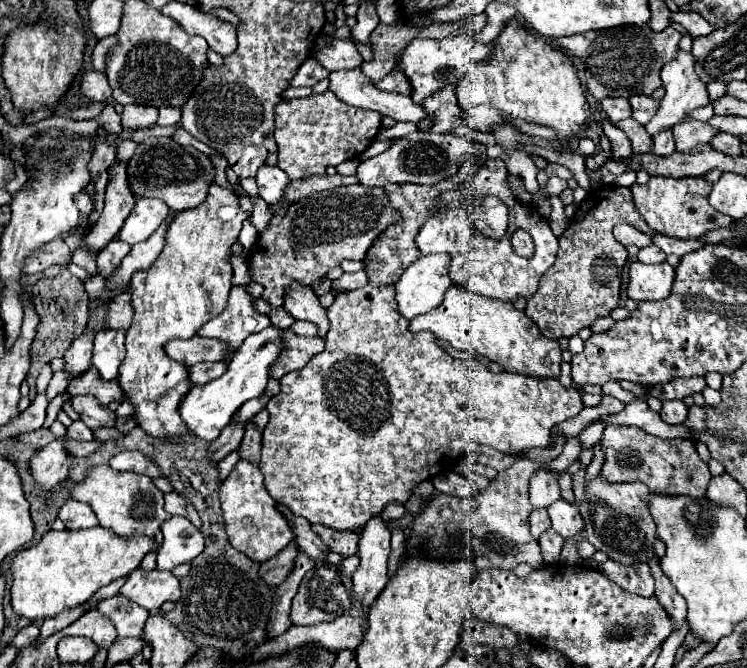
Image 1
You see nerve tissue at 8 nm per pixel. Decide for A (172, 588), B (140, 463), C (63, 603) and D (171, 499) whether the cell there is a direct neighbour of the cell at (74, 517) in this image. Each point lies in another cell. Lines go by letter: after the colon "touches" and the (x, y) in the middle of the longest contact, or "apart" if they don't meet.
A: apart
B: apart
C: touches (82, 528)
D: apart

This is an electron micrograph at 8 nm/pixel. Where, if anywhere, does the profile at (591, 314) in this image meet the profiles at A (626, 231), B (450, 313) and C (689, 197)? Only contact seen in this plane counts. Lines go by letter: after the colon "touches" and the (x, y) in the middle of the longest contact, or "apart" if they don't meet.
A: touches (631, 225)
B: touches (538, 327)
C: touches (641, 214)

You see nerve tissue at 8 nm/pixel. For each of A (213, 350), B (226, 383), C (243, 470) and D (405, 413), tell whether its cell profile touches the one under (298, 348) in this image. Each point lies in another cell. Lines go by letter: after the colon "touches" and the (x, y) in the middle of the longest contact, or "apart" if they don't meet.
A: apart
B: touches (278, 355)
C: apart
D: touches (306, 363)

